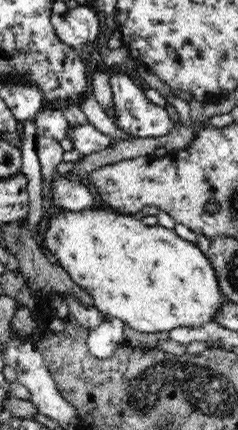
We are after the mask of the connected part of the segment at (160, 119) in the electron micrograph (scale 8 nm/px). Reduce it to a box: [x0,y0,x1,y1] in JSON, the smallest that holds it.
[110,75,175,138]

